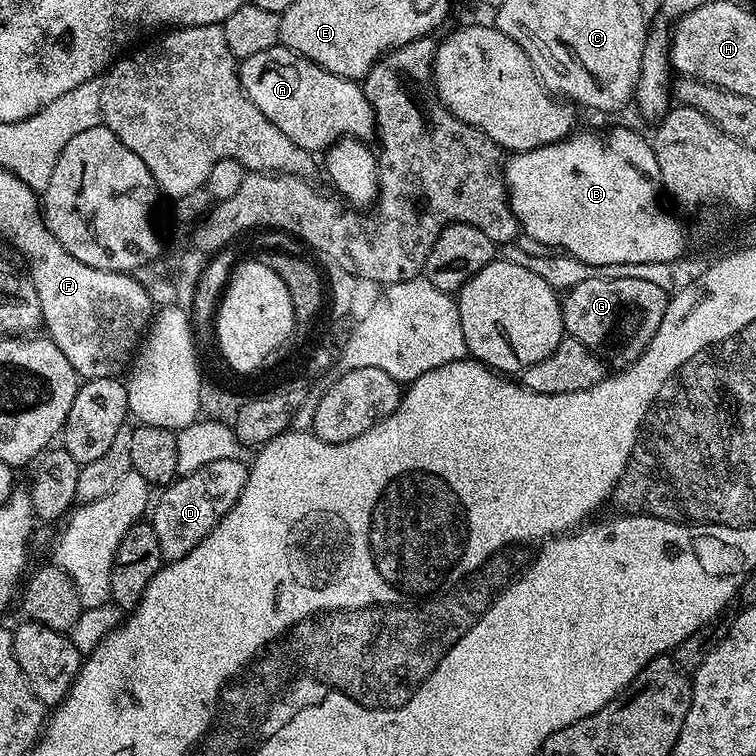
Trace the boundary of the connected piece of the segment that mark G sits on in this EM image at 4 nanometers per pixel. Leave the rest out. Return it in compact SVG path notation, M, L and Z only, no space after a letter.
M595 276L567 289L562 300L564 330L601 357L620 364L616 366L631 366L644 353L658 326L662 326L662 314L666 314L669 299L665 288L654 286L654 282L642 282L642 278Z

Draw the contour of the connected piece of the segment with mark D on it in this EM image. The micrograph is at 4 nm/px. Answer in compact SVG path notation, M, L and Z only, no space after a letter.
M221 458L218 462L209 462L202 470L194 470L194 474L177 475L171 484L163 489L160 501L155 501L150 512L150 523L154 534L158 534L158 546L162 550L165 561L186 558L200 542L205 540L218 526L220 519L238 502L242 490L248 481L249 465L243 459Z

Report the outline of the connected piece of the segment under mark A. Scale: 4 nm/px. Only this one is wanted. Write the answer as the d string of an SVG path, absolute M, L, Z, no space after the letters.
M277 46L270 50L261 50L259 54L250 54L250 58L239 61L240 85L244 87L244 93L294 142L299 148L304 148L310 154L320 154L329 146L341 140L343 136L352 136L356 140L371 141L376 136L376 111L366 98L363 87L355 80L347 80L338 74L330 74L322 66L318 66L313 60L299 56L290 48Z

